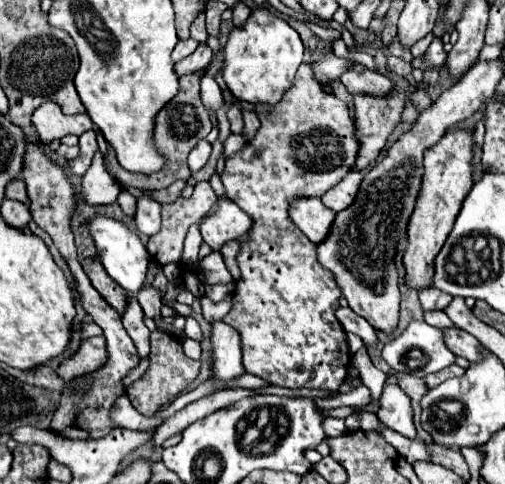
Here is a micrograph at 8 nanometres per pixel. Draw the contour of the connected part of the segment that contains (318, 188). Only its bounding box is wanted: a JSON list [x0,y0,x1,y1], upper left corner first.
[221,63,361,391]

